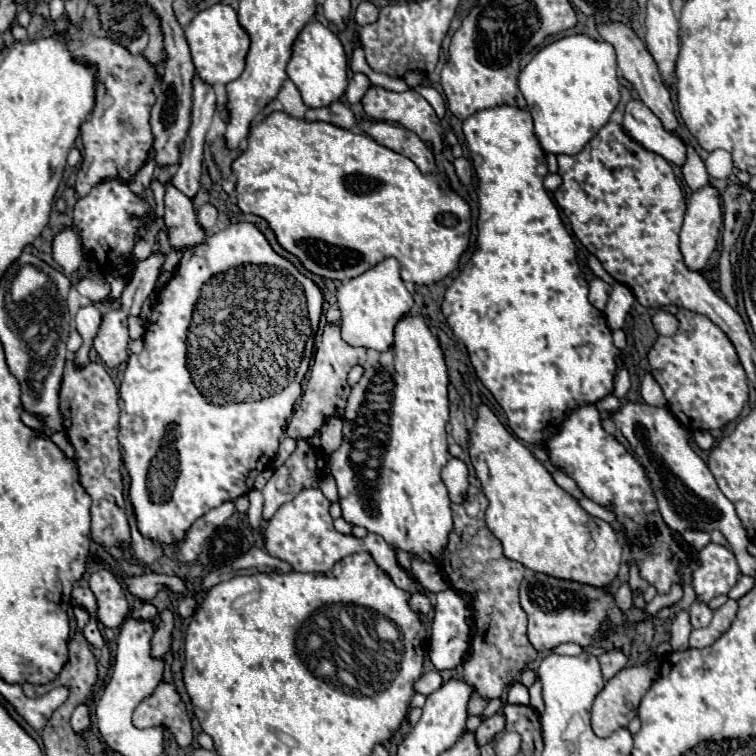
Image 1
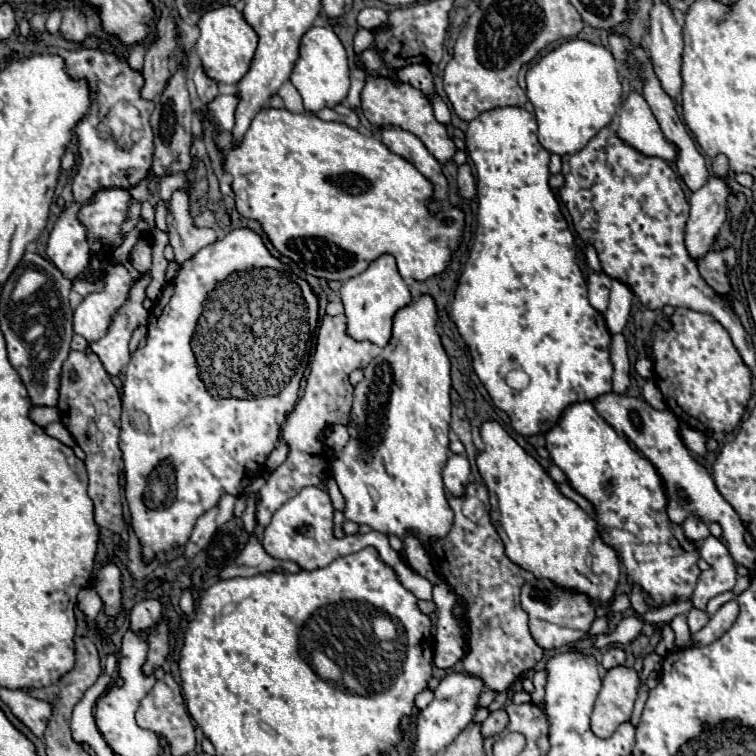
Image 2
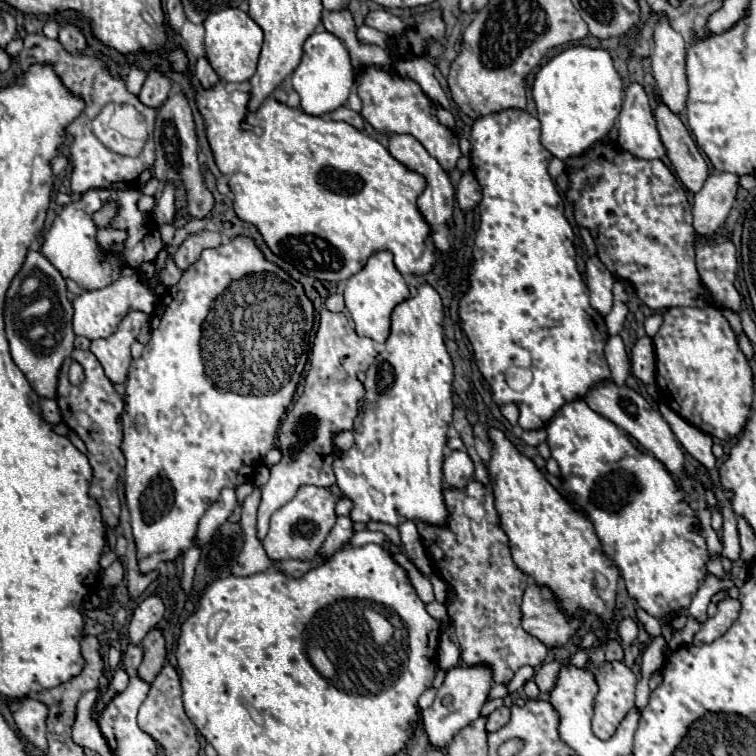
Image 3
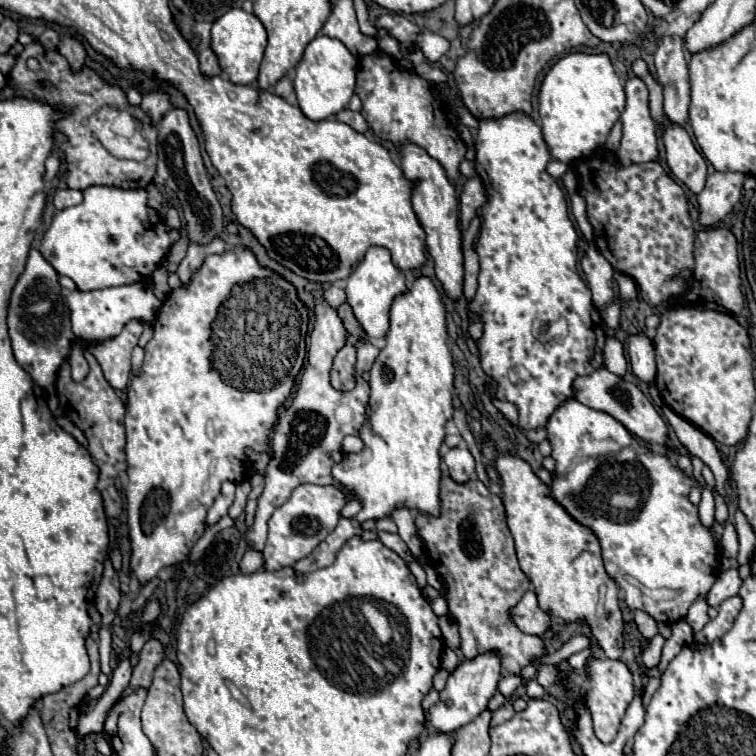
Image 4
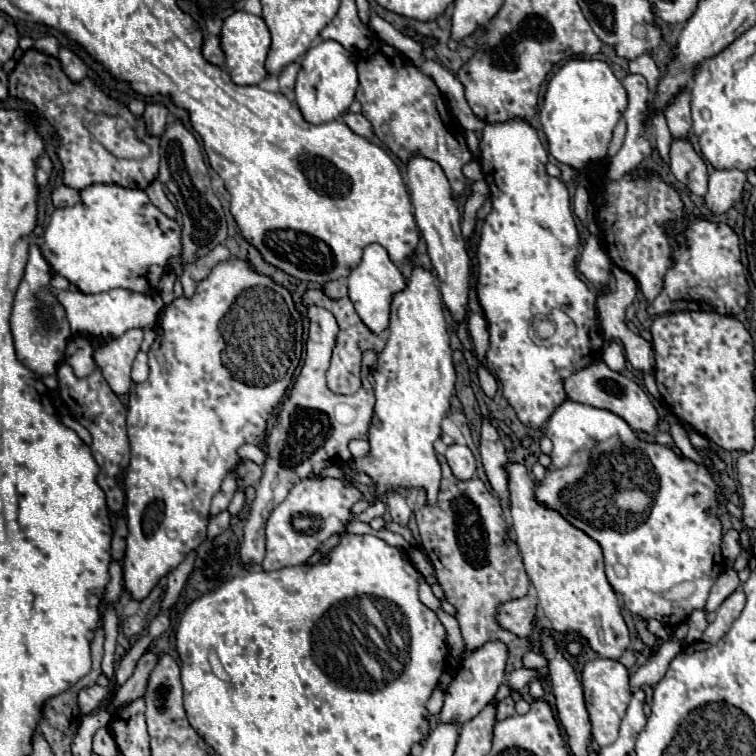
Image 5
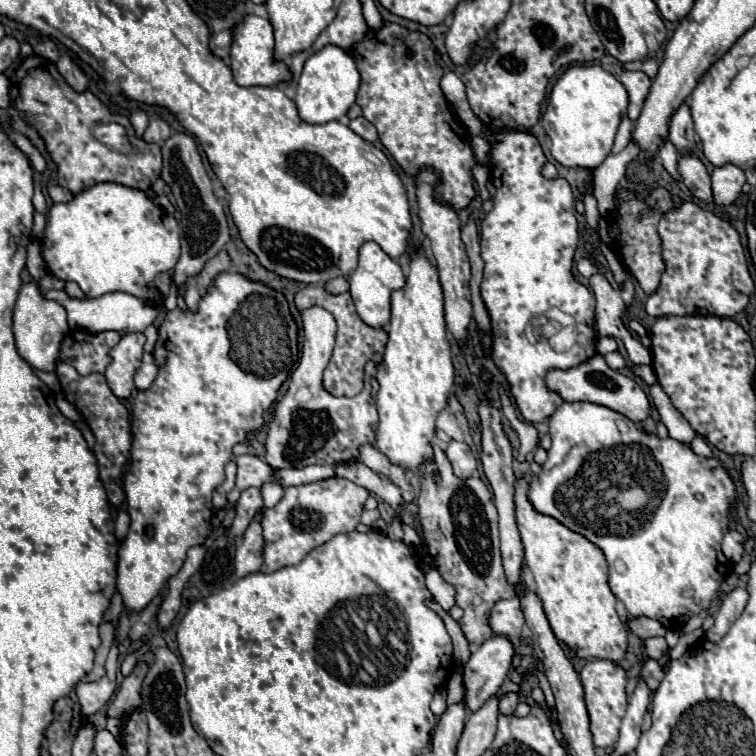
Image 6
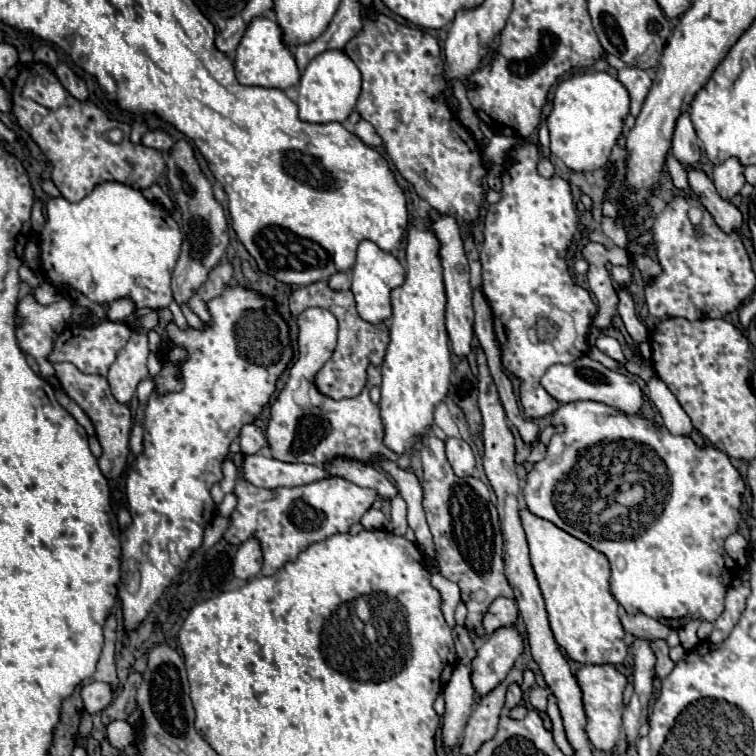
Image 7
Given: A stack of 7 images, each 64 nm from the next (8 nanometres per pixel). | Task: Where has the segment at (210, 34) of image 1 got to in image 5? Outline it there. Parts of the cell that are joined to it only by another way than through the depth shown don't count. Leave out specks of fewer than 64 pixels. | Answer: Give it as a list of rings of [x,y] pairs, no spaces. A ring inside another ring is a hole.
[[[244,10],[230,14],[220,30],[220,48],[224,52],[224,60],[226,60],[226,70],[232,78],[234,84],[258,84],[264,80],[266,72],[264,72],[264,60],[270,48],[270,32],[264,24],[264,20],[260,16],[248,14]]]

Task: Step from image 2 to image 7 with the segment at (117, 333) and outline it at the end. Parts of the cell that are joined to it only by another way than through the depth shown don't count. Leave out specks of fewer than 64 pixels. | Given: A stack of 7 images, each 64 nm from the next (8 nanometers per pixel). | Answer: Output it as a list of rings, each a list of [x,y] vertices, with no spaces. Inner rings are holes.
[[[134,332],[124,348],[118,350],[116,362],[108,370],[108,384],[118,402],[126,404],[136,394],[136,386],[146,378],[148,338],[142,332]]]

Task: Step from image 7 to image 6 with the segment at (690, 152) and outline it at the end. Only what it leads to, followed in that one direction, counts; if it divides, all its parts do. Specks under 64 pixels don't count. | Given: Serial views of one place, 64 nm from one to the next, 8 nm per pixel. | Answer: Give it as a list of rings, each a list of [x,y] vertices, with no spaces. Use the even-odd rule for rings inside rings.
[[[688,104],[678,106],[678,110],[670,116],[668,138],[676,148],[684,148],[684,152],[690,152],[690,148],[694,148],[694,126]]]

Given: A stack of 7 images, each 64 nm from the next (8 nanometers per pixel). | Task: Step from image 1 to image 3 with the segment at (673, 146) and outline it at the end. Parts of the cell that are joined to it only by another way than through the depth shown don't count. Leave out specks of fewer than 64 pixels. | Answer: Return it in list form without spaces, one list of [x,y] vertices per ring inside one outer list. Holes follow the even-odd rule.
[[[630,84],[626,88],[618,120],[620,120],[618,146],[622,150],[628,150],[636,158],[646,158],[646,160],[664,158],[666,148],[656,130],[650,98],[640,84]]]

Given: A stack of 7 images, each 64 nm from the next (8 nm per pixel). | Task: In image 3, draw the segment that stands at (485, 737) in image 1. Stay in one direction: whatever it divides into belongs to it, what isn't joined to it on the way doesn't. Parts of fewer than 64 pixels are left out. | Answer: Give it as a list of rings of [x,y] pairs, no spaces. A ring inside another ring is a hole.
[[[500,706],[500,708],[496,708],[496,710],[488,716],[486,730],[488,730],[488,732],[496,732],[496,730],[500,730],[502,726],[506,726],[508,720],[510,720],[510,712],[508,712],[508,708],[506,708],[506,706]]]

